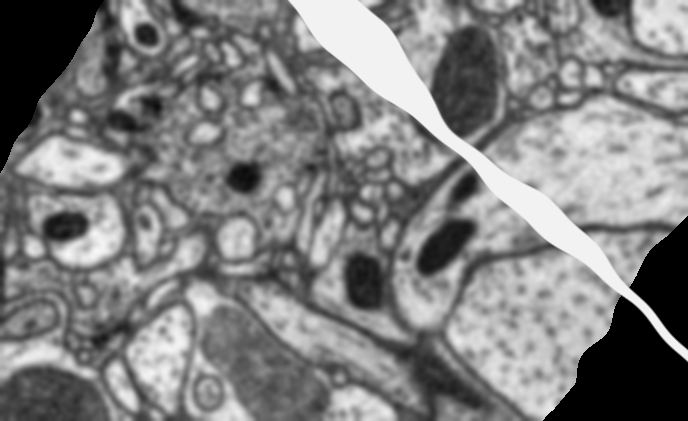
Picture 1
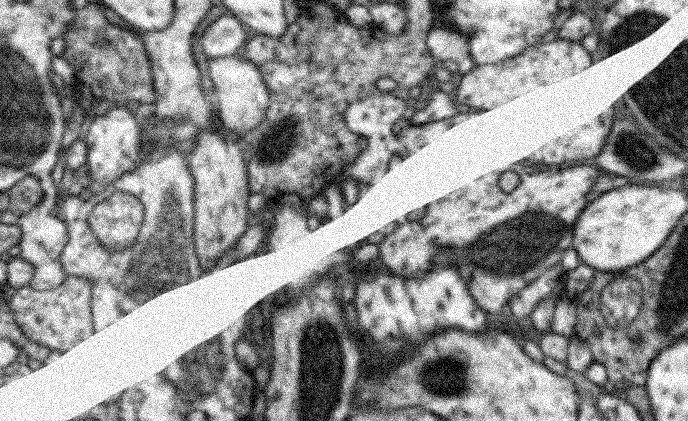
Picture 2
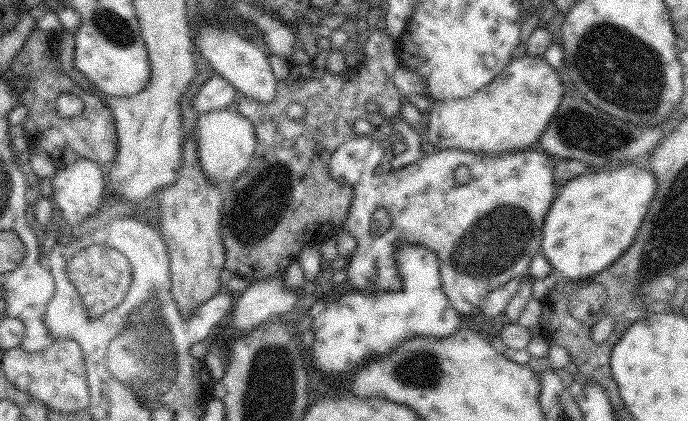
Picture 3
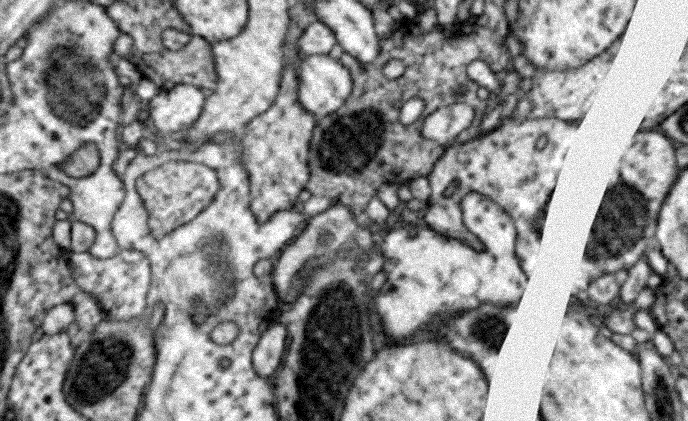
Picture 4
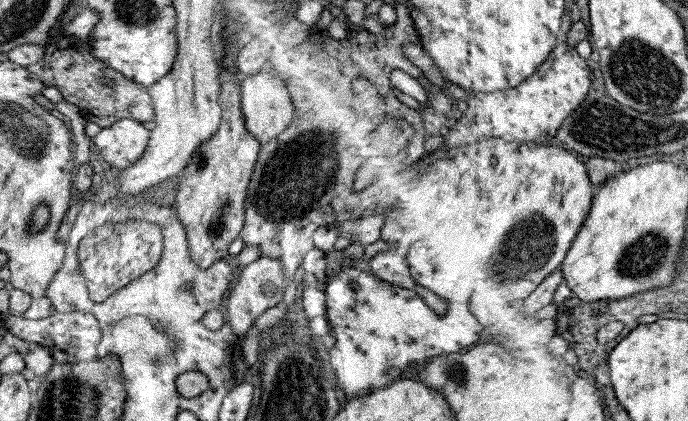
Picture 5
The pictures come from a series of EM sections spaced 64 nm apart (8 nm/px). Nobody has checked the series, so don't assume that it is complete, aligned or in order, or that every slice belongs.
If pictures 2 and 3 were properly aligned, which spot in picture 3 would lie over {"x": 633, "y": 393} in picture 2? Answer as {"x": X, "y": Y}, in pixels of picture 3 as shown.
{"x": 599, "y": 375}

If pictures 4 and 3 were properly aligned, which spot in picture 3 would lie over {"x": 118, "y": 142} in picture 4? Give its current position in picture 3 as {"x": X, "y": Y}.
{"x": 36, "y": 230}

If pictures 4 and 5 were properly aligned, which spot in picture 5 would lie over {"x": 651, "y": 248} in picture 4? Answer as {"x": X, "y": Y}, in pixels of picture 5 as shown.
{"x": 553, "y": 277}

